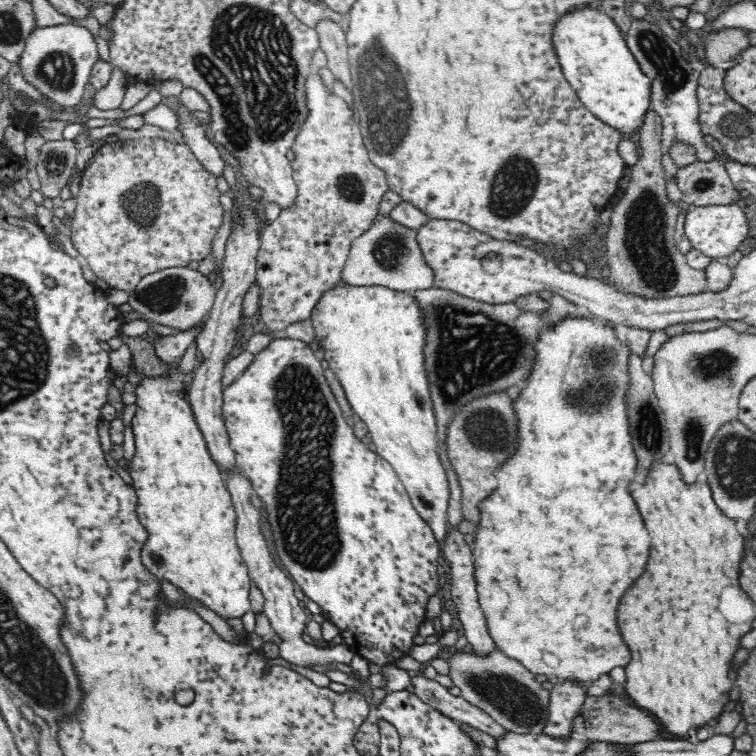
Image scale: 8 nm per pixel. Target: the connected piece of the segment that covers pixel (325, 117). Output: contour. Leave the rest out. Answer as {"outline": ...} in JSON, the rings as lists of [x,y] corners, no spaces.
{"outline":[[[316,70],[307,78],[305,91],[309,115],[291,148],[295,152],[291,165],[294,182],[298,187],[296,201],[289,208],[282,209],[276,220],[263,226],[257,254],[256,283],[261,288],[260,318],[275,333],[286,330],[292,323],[310,319],[322,292],[340,282],[350,246],[378,220],[382,200],[389,191],[386,173],[369,157],[354,111],[348,109],[348,104],[338,95],[328,94]]]}

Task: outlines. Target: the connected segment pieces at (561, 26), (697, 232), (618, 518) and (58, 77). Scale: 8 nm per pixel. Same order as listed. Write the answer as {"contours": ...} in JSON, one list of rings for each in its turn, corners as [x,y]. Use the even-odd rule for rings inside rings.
{"contours":[[[[584,8],[560,18],[554,28],[554,48],[564,76],[579,100],[594,117],[633,136],[639,132],[651,108],[652,78],[642,72],[619,26],[602,10]]],[[[736,203],[718,206],[700,206],[688,213],[685,222],[686,238],[690,245],[711,259],[726,260],[747,238],[749,221]]],[[[566,316],[558,320],[556,324],[547,323],[542,328],[538,341],[535,343],[534,351],[536,358],[534,364],[524,378],[526,386],[521,387],[518,396],[512,400],[512,408],[518,419],[518,450],[514,456],[506,458],[500,466],[494,468],[492,475],[497,479],[498,486],[478,502],[478,511],[480,511],[480,520],[477,523],[474,548],[472,557],[475,566],[474,578],[478,591],[478,598],[481,609],[487,620],[489,633],[497,644],[497,647],[506,656],[520,661],[530,672],[538,674],[547,674],[549,677],[567,679],[576,679],[586,683],[596,681],[600,674],[608,674],[614,666],[626,666],[630,662],[630,652],[628,646],[624,644],[618,622],[616,622],[616,610],[622,594],[642,576],[648,554],[650,554],[650,534],[644,528],[642,516],[638,514],[636,502],[630,496],[630,482],[636,476],[638,464],[637,455],[634,456],[634,445],[629,428],[629,414],[627,411],[627,390],[630,384],[629,362],[632,356],[628,345],[628,330],[626,325],[610,325],[598,317],[592,319],[582,316]]],[[[58,24],[36,28],[28,35],[24,52],[18,60],[24,78],[41,94],[62,106],[74,106],[84,96],[84,86],[89,82],[90,70],[98,60],[94,35],[83,26]]]]}

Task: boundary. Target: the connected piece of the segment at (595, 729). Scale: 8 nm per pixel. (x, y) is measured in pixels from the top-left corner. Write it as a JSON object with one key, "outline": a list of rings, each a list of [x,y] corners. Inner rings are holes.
{"outline":[[[588,695],[581,710],[574,718],[572,732],[584,734],[590,742],[606,742],[618,745],[632,745],[658,739],[660,725],[652,714],[646,714],[638,707],[624,704],[615,695],[596,697]]]}

